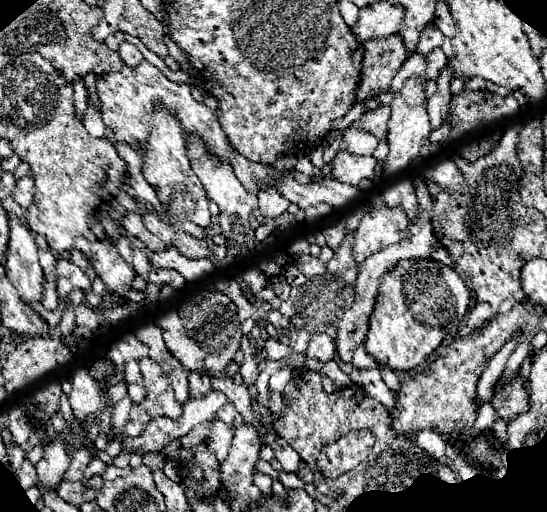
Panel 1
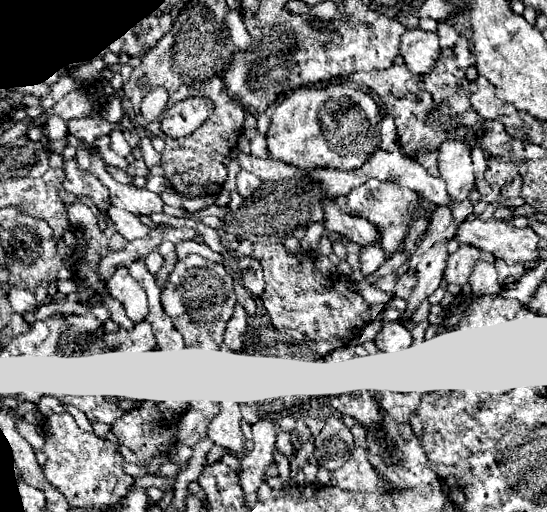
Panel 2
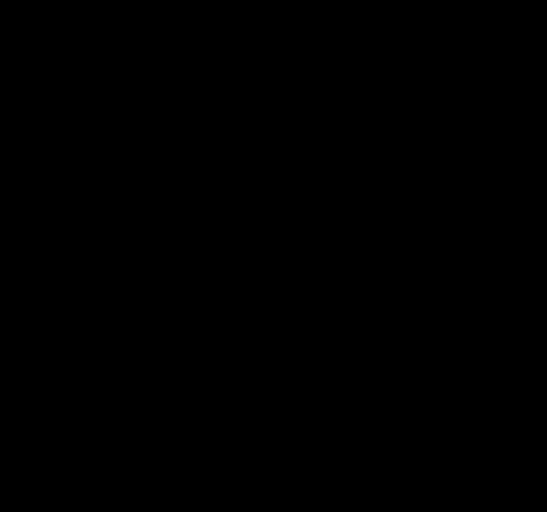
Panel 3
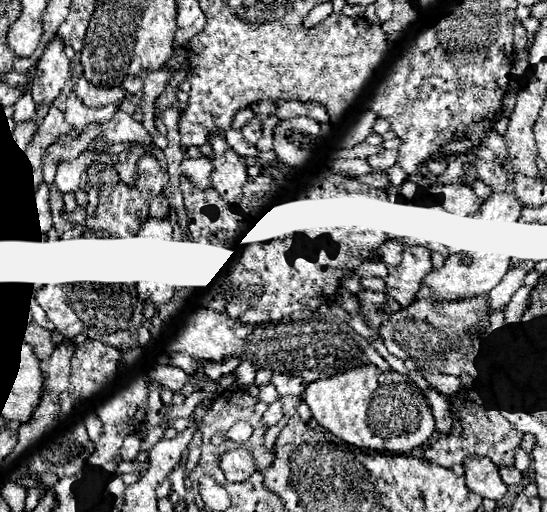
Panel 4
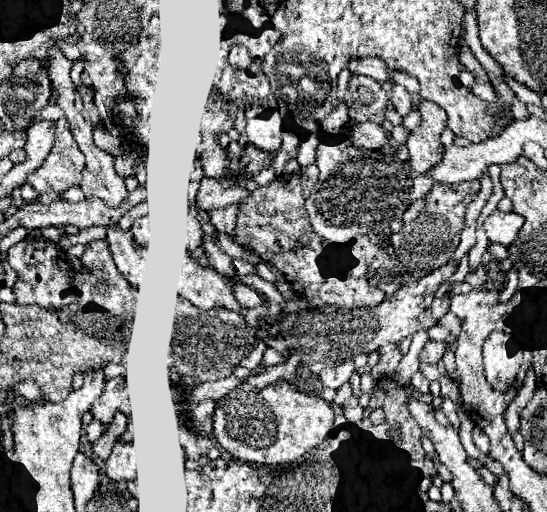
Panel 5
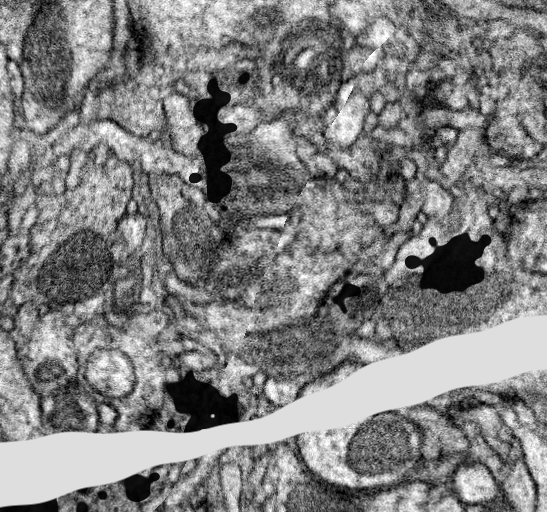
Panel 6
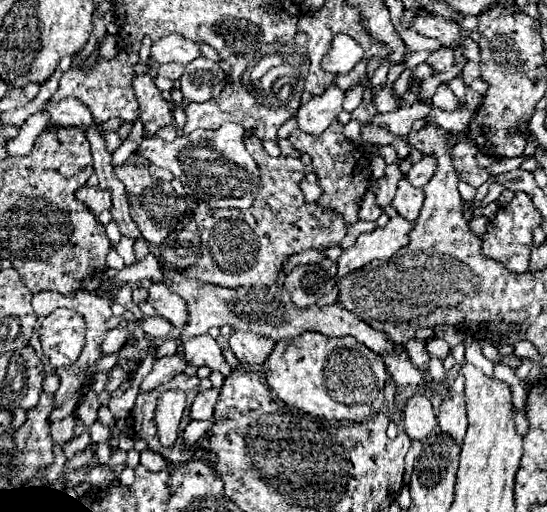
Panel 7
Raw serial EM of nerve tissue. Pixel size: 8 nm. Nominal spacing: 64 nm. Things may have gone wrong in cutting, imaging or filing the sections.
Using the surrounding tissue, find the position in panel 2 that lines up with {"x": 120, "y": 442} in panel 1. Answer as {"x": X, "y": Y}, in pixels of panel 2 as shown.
{"x": 65, "y": 299}

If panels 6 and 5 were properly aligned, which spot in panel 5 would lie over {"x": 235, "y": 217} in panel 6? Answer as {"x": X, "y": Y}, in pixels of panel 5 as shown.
{"x": 378, "y": 227}

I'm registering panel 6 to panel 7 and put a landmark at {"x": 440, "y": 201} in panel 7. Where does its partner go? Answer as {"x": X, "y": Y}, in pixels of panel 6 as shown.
{"x": 467, "y": 202}

